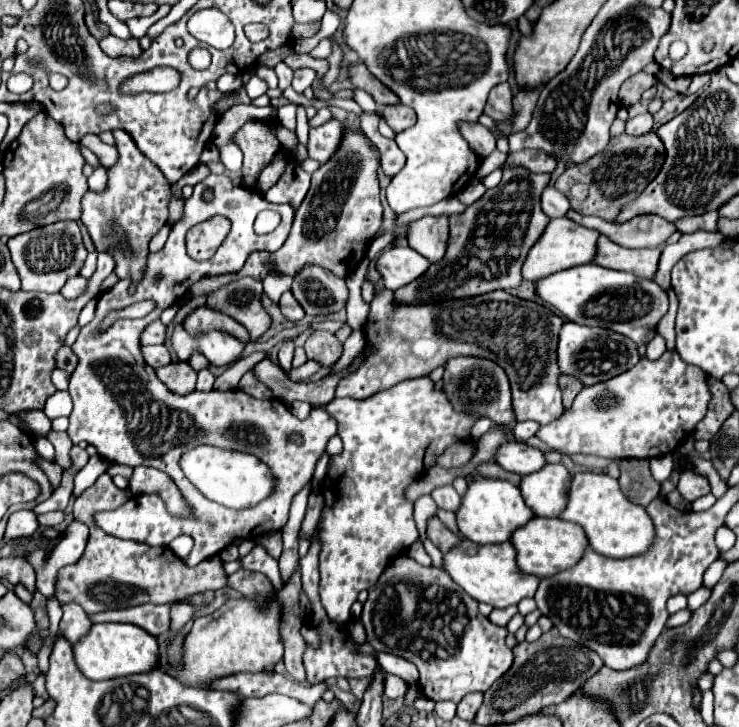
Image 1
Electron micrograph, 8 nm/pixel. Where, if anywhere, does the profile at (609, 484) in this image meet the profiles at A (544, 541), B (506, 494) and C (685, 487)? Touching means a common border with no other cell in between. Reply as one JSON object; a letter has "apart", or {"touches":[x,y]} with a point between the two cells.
{"A":{"touches":[579,525]},"B":"apart","C":"apart"}

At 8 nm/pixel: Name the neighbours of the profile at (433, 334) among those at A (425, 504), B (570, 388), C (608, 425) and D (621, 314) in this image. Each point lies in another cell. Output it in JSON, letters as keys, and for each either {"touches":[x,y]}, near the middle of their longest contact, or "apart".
{"A":"apart","B":{"touches":[561,391]},"C":{"touches":[554,419]},"D":{"touches":[557,314]}}

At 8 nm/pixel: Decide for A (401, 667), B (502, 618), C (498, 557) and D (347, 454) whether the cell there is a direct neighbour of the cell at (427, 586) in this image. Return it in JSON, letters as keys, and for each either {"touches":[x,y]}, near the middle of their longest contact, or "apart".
{"A":{"touches":[405,659]},"B":{"touches":[495,623]},"C":{"touches":[460,585]},"D":{"touches":[384,569]}}

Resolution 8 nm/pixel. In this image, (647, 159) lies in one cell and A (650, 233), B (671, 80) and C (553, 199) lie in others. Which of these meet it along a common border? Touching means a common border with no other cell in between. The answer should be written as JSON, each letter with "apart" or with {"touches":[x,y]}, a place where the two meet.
{"A":{"touches":[591,215]},"B":"apart","C":{"touches":[563,195]}}

